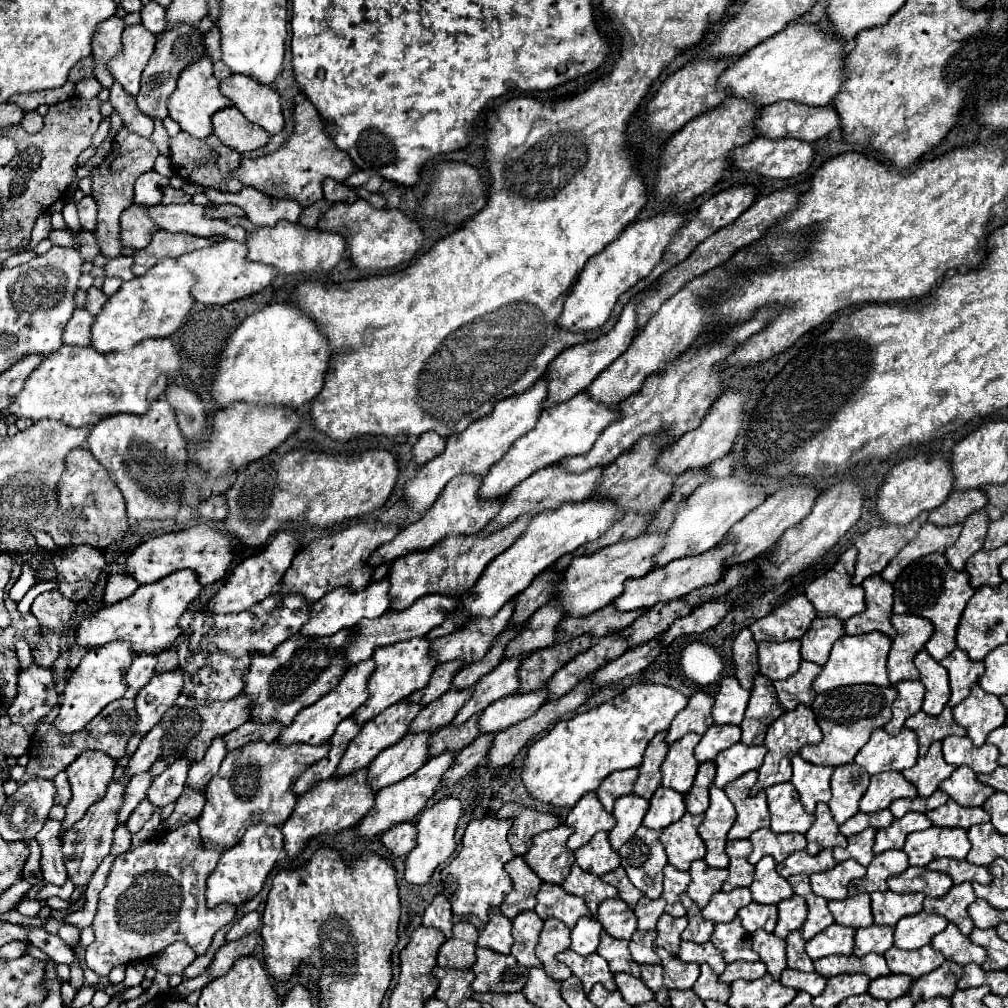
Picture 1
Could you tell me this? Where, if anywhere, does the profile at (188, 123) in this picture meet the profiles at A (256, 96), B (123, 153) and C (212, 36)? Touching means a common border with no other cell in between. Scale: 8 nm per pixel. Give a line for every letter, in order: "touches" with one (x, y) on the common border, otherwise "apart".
A: touches (224, 95)
B: apart
C: touches (209, 58)

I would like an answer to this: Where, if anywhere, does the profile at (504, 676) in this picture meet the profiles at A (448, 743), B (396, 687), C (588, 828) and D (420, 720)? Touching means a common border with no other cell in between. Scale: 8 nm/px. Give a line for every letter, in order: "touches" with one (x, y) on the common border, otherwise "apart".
A: touches (464, 722)
B: apart
C: apart
D: touches (463, 705)

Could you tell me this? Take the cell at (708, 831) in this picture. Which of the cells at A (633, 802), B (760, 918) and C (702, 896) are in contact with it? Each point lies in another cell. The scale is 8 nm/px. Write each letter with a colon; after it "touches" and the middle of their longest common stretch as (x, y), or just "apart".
A: apart
B: apart
C: touches (712, 866)

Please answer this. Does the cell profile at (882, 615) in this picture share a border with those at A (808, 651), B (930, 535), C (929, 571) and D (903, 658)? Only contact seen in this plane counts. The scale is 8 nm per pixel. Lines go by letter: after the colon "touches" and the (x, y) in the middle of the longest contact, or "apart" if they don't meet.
A: touches (844, 628)
B: touches (885, 579)
C: touches (893, 598)
D: touches (893, 627)

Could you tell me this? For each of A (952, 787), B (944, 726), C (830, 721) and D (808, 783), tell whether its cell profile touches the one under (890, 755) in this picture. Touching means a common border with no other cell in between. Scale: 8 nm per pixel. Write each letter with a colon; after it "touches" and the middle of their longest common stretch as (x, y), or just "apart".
A: apart
B: touches (916, 737)
C: touches (866, 742)
D: apart

